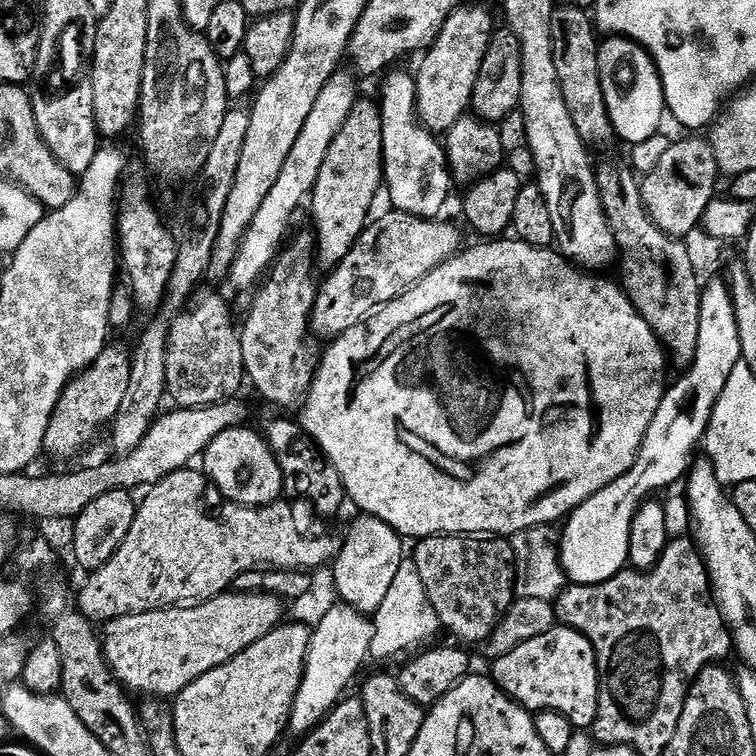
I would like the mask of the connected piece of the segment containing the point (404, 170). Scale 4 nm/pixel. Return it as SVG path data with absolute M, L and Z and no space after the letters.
M389 71L383 77L384 89L378 95L378 103L380 106L380 117L382 118L382 146L384 147L384 183L383 187L388 188L388 196L392 199L391 207L397 212L405 212L411 216L420 216L424 220L434 220L441 215L440 212L448 204L448 195L452 192L452 184L454 185L454 177L448 166L448 155L444 153L444 145L433 133L429 132L420 122L420 116L416 113L416 77L411 71L409 72L392 72Z

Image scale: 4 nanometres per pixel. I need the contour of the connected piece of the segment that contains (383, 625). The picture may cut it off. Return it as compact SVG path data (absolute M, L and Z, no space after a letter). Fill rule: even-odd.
M401 559L398 574L394 574L394 582L390 582L390 590L386 590L386 598L382 598L382 606L370 620L372 626L371 655L380 660L388 660L407 648L415 649L423 645L435 632L441 631L438 614L434 614L434 606L430 606L430 598L422 595L418 566L411 559ZM415 644L420 644L416 645Z

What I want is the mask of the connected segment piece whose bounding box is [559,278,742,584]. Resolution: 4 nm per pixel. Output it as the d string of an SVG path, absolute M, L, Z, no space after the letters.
M713 278L708 284L703 285L700 294L700 321L698 322L698 350L694 354L694 362L683 373L684 376L677 384L667 385L662 402L658 406L658 414L654 414L654 420L650 422L650 430L646 430L646 438L640 447L640 453L630 466L628 472L623 472L617 480L610 483L598 494L586 498L569 512L563 521L562 531L559 533L560 564L564 569L564 575L572 584L601 584L610 578L614 578L619 572L625 571L628 564L628 546L630 544L630 526L632 518L640 505L649 499L659 488L668 488L685 479L686 471L690 466L688 455L692 447L703 441L704 433L708 430L708 424L712 421L712 411L722 398L722 390L726 390L726 381L729 380L734 366L742 359L740 351L742 342L738 338L738 322L734 318L734 306L732 295L728 293L727 283L723 279Z

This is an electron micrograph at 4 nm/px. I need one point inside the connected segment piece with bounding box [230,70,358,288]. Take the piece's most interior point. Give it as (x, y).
(259, 247)

